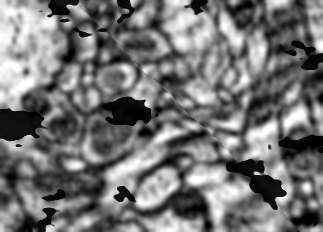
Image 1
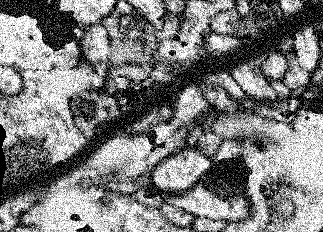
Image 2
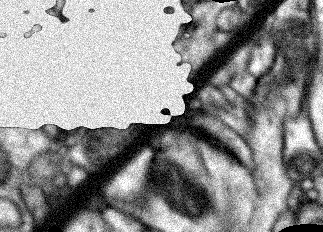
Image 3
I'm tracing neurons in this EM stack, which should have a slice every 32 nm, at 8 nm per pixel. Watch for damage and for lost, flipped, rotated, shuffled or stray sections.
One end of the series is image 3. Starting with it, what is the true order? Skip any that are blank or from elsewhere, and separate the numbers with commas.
3, 2, 1

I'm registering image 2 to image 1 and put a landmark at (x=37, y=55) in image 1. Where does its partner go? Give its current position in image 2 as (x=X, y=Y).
(x=48, y=58)

